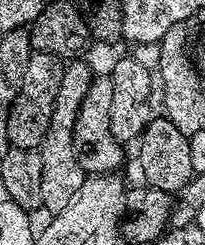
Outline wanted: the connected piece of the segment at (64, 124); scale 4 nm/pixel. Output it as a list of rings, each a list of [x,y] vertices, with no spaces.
[[[69,61],[65,63],[63,81],[59,85],[59,93],[55,97],[55,110],[51,112],[51,125],[47,129],[47,137],[43,137],[39,148],[43,157],[43,181],[41,182],[41,207],[56,213],[67,209],[67,201],[79,193],[79,185],[87,178],[85,171],[75,161],[75,117],[79,117],[79,105],[83,105],[83,95],[91,89],[91,81],[95,74],[85,61]]]

